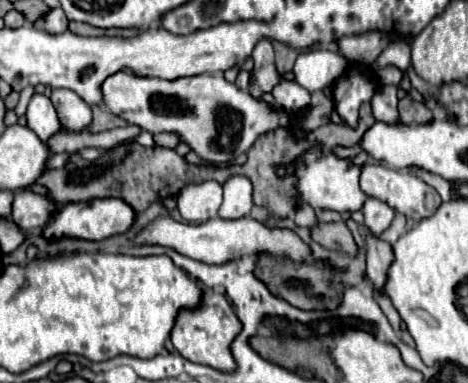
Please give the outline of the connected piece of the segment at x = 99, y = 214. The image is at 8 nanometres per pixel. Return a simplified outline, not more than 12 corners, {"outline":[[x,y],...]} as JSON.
{"outline":[[119,198],[65,204],[45,238],[105,240],[135,224]]}

